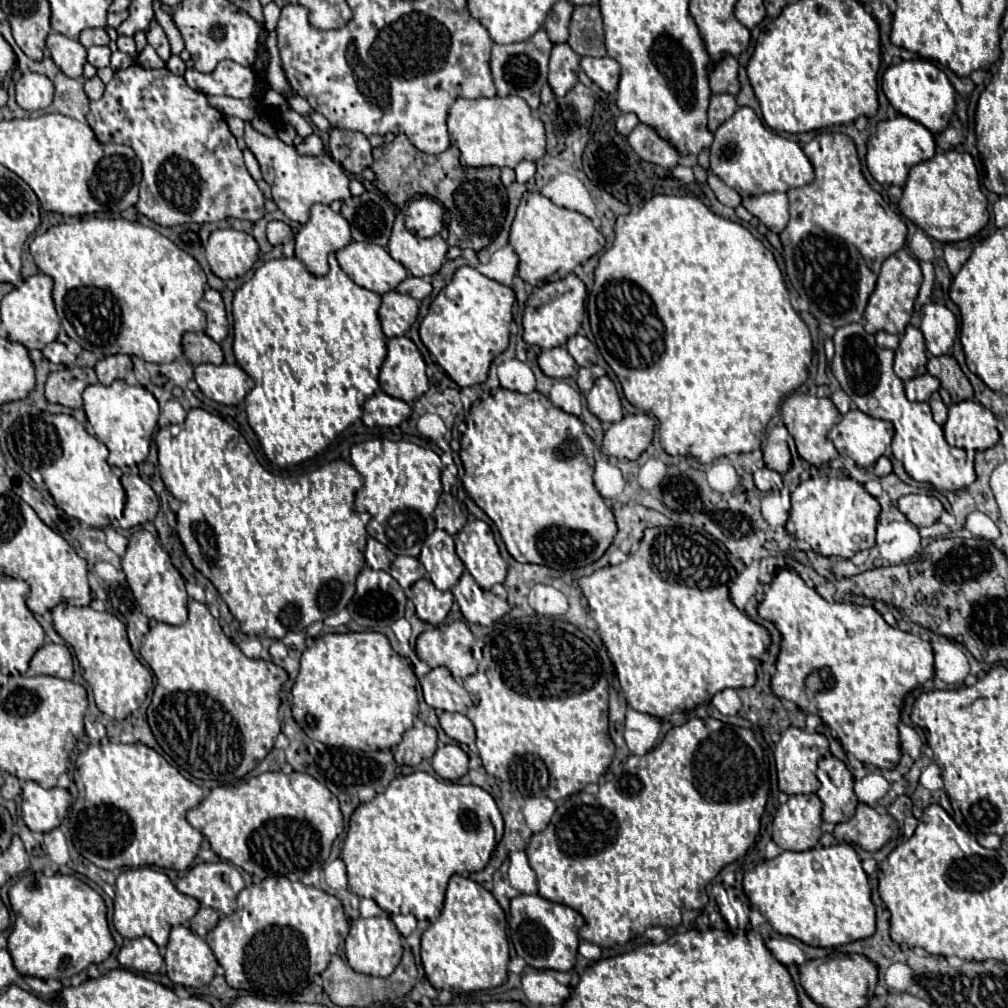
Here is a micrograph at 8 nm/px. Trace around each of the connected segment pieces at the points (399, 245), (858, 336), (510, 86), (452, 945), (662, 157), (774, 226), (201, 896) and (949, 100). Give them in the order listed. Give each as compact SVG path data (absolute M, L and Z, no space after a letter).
M444 209L444 227L440 235L430 239L420 239L404 227L404 215L398 213L388 241L388 253L392 255L392 259L402 263L414 277L434 275L446 259L448 243L444 240L449 236L447 226L450 218L450 213Z
M848 323L834 333L836 353L832 359L832 375L840 381L846 395L862 413L890 421L894 425L892 451L914 481L930 483L940 491L960 491L976 481L974 461L966 451L950 447L942 427L932 419L928 403L910 403L904 395L902 379L892 371L894 351L876 345L874 335L866 333L862 323Z
M540 29L536 35L532 35L526 41L520 43L510 43L510 45L494 45L492 47L492 57L490 57L490 71L492 79L498 91L498 97L508 97L516 95L524 99L530 109L538 109L540 105L540 89L548 81L548 55L552 49L552 41L548 39L546 31Z
M454 875L446 889L442 915L422 933L422 965L428 981L436 989L480 991L492 989L506 981L508 975L508 941L506 915L490 891L468 877Z
M642 123L628 135L628 143L638 153L640 159L666 167L666 169L672 169L676 165L688 165L688 167L696 165L694 155L682 157L668 141L658 137L658 133L652 127L642 125Z
M764 193L758 197L748 197L742 199L742 205L774 233L780 233L790 219L786 193Z
M226 861L198 863L176 881L176 889L198 899L204 907L216 909L222 915L232 915L236 895L244 889L244 879Z
M926 59L902 61L898 65L888 67L882 75L882 91L898 113L922 123L934 135L946 129L956 103L956 91L950 85L946 73Z

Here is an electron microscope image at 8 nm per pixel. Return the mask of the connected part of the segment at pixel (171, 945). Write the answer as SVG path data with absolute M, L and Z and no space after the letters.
M182 925L170 931L164 961L170 981L184 987L202 987L210 983L218 967L218 961L206 941Z

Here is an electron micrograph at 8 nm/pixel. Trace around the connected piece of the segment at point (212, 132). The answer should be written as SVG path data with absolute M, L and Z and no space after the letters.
M234 61L218 63L218 67L208 75L198 73L196 69L186 69L184 77L170 73L166 67L144 69L140 65L130 65L128 69L120 69L114 73L112 81L106 85L102 99L90 103L90 113L94 115L92 129L96 133L96 139L100 143L128 145L142 161L142 183L136 211L162 227L174 227L182 223L208 223L228 217L248 221L262 219L266 215L264 195L248 173L242 151L238 149L236 137L230 133L224 115L206 101L206 95L190 91L186 83L192 89L202 89L206 95L228 95L244 99L252 95L256 75L252 69L242 67Z

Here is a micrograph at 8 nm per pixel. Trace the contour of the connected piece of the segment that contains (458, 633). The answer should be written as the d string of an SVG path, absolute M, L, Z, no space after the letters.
M462 621L436 627L434 631L424 631L416 641L416 653L430 667L448 667L458 683L476 671L476 661L472 657L474 635Z

